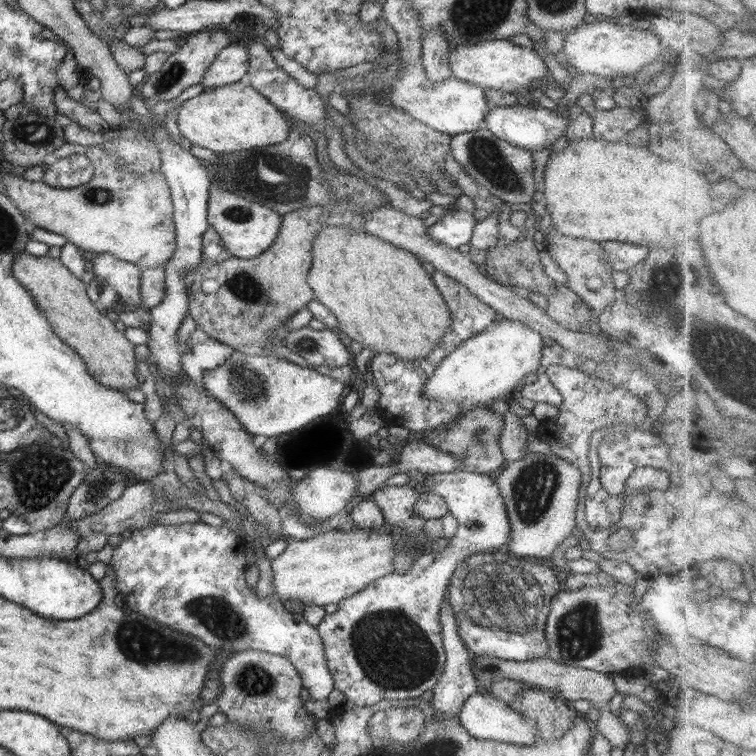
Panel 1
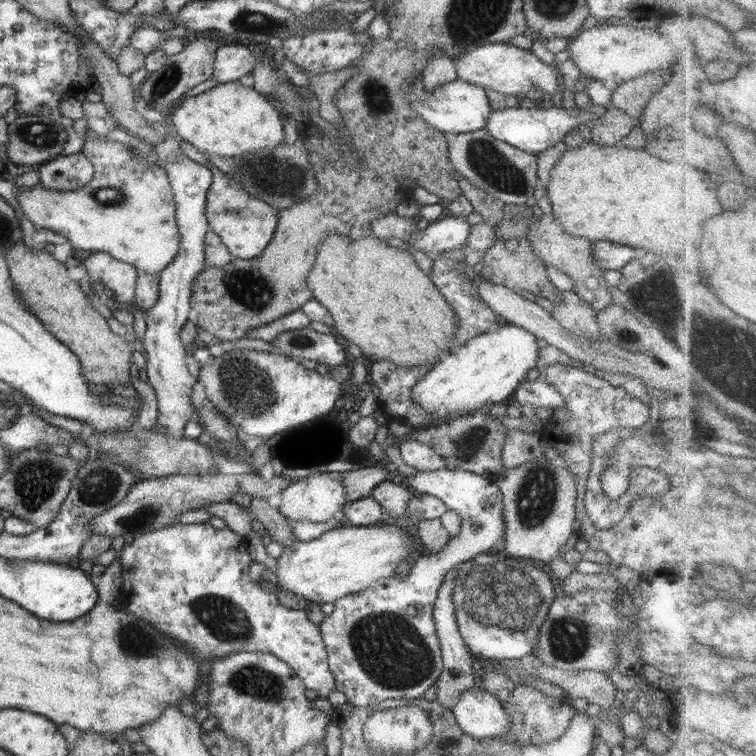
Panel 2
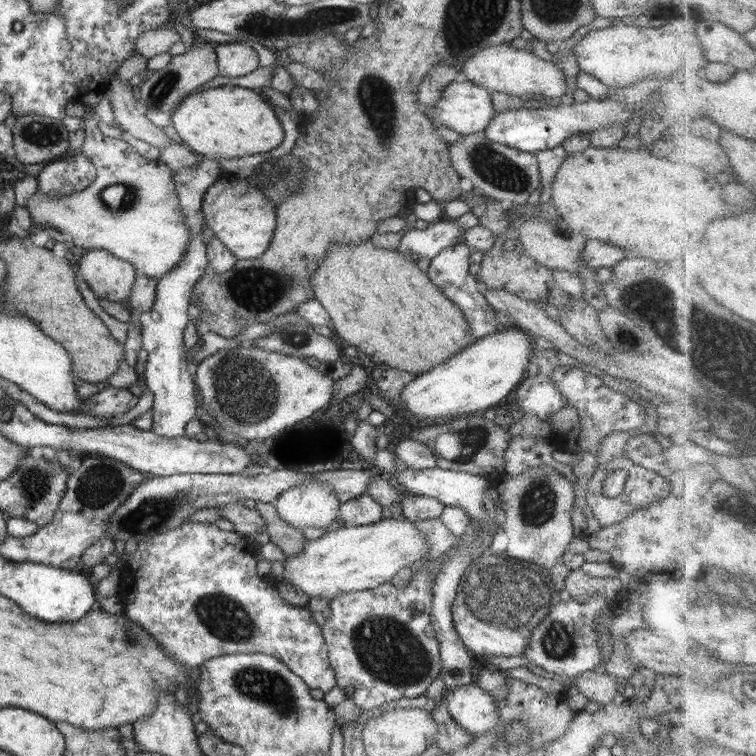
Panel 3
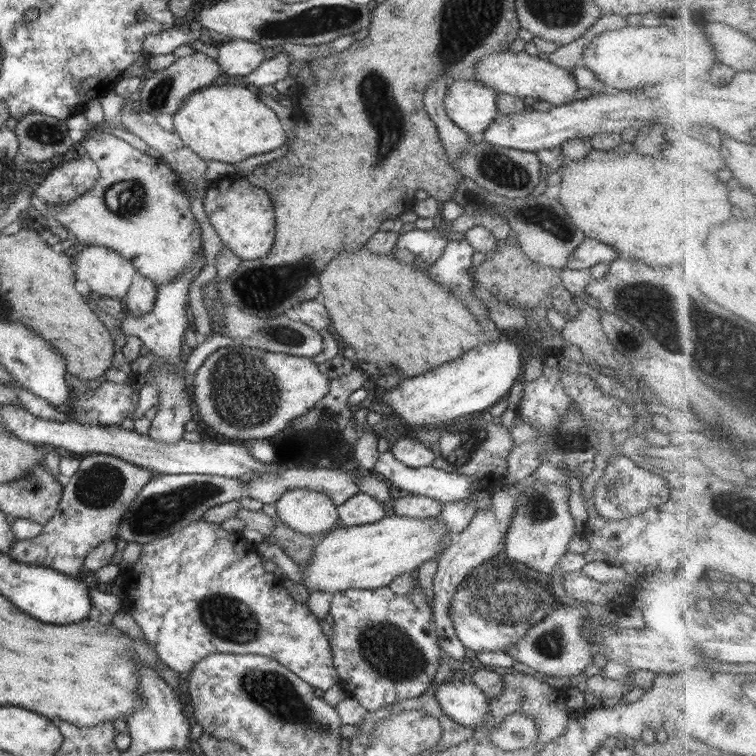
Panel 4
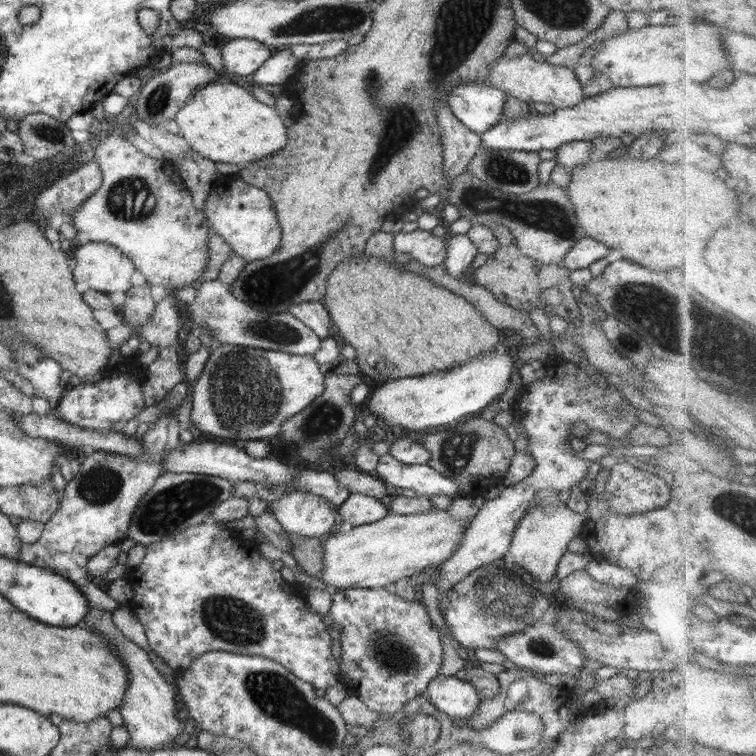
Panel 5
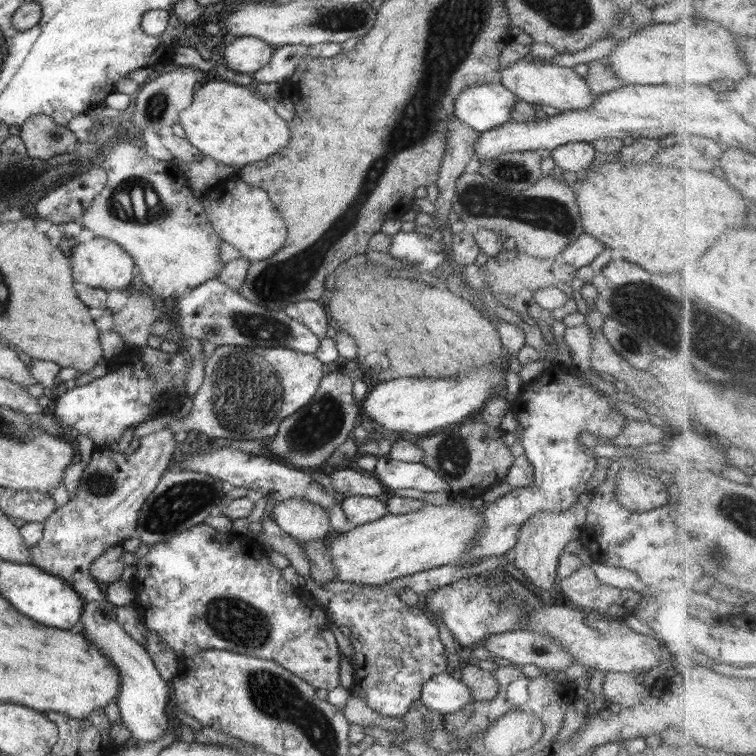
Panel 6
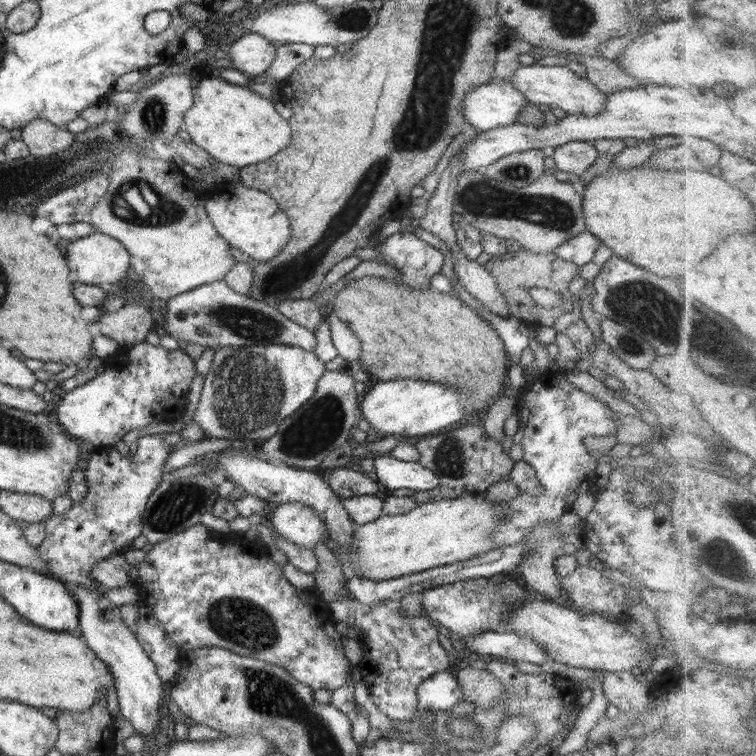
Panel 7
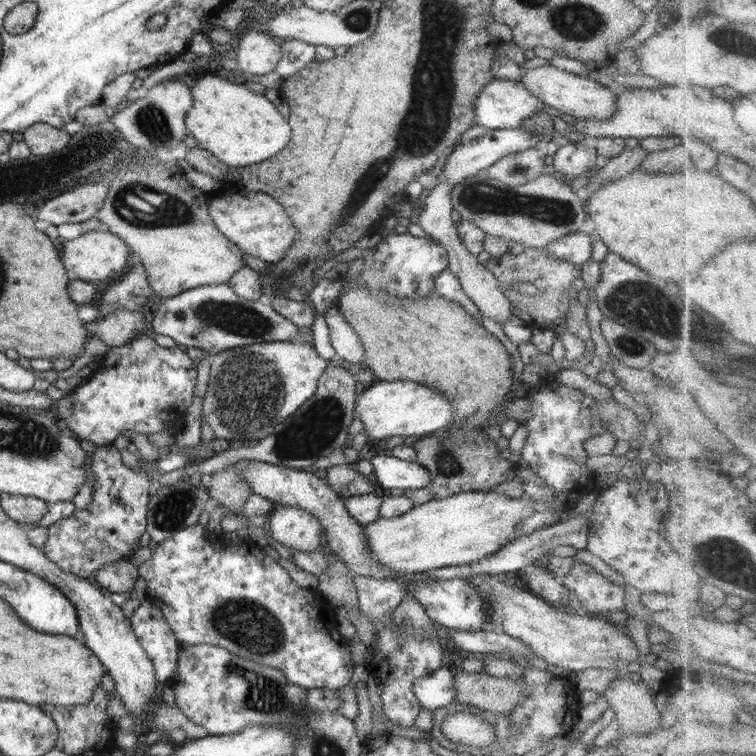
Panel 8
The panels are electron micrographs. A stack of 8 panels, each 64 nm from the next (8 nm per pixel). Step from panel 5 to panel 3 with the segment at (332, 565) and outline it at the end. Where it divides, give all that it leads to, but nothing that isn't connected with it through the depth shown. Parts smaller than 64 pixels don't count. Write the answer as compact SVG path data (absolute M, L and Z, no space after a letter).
M387 514L382 520L366 526L333 526L318 539L306 541L298 555L284 559L283 579L309 598L332 600L340 593L370 590L392 580L402 568L416 567L426 559L428 544L420 534L416 521L397 514Z

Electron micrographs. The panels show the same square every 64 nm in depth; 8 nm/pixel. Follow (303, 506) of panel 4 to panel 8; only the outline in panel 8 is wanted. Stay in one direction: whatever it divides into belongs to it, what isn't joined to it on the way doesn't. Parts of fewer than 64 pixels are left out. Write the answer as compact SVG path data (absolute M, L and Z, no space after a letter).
M278 506L266 527L280 544L304 552L319 550L324 539L319 519L296 506Z

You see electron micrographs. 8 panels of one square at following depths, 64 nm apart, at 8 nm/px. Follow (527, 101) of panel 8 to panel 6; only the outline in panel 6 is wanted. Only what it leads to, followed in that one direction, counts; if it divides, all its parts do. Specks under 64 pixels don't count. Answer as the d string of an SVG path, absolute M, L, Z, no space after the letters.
M500 82L462 89L454 101L454 115L478 132L486 132L512 120L510 111L518 98Z

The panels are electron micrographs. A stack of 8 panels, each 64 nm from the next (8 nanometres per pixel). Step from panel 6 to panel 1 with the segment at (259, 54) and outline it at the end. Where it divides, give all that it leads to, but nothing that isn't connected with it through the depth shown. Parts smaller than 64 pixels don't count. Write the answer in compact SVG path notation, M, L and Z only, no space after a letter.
M238 45L226 46L202 75L200 84L205 89L240 82L250 66L250 54Z

